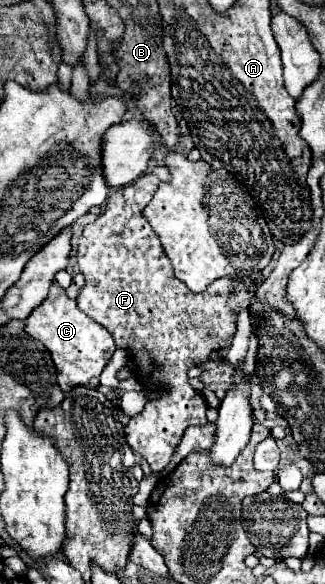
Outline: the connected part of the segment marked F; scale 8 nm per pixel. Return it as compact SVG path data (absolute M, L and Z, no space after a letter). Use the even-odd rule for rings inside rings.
M147 173L127 187L113 189L105 213L85 227L77 249L79 269L87 281L77 299L79 309L101 323L121 349L129 351L147 387L159 391L165 387L161 399L147 401L145 409L125 425L127 443L147 459L155 473L167 467L187 427L207 423L205 399L187 383L187 371L205 363L217 347L227 347L235 333L235 319L227 307L231 279L219 279L207 291L193 293L171 273L171 263L143 217L143 207L159 183L157 175Z

